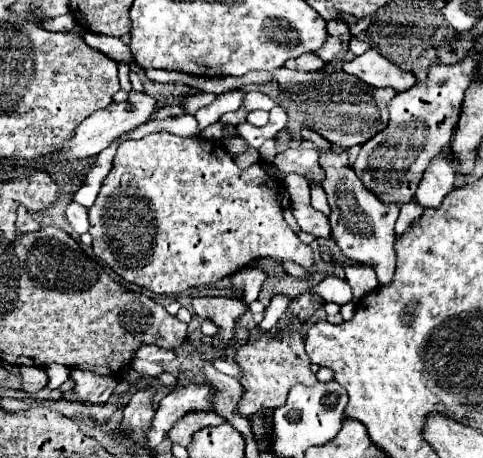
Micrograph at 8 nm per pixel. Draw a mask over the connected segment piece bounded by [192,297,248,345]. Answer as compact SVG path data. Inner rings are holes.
M196 297L192 299L194 315L210 319L218 327L218 339L228 345L236 335L236 323L248 305L242 299L230 297Z

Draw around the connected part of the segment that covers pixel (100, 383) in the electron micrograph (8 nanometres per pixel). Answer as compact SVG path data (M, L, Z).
M70 369L68 377L74 381L74 395L82 403L94 403L102 405L112 397L112 391L118 383L118 377L102 377L94 375L92 371L80 371L80 369Z

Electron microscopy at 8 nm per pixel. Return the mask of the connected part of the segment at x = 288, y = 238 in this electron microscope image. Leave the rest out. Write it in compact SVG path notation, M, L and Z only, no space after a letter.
M170 133L124 141L116 151L114 167L104 179L96 203L88 211L94 253L124 281L166 295L216 283L262 257L272 257L280 263L294 261L306 271L314 271L312 249L298 239L282 217L276 197L278 187L280 183L268 175L262 163L240 169L220 141L198 141Z

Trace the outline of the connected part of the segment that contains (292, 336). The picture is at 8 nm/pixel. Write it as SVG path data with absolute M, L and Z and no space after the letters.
M290 319L284 333L278 333L276 337L270 337L270 333L262 333L258 339L254 337L256 329L250 329L250 341L248 345L236 349L236 365L242 369L242 385L246 389L242 401L240 401L240 413L244 417L250 417L252 413L260 409L276 409L284 403L288 397L288 391L292 385L314 385L316 375L310 371L310 359L304 351L304 339L302 339L302 327L304 323L300 319Z

